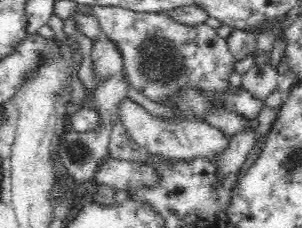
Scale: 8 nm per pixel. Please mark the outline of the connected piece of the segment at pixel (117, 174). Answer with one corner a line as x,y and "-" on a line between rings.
108,158
98,167
94,181
108,185
116,191
133,193
140,187
153,187
159,183
159,176
153,166
145,163

